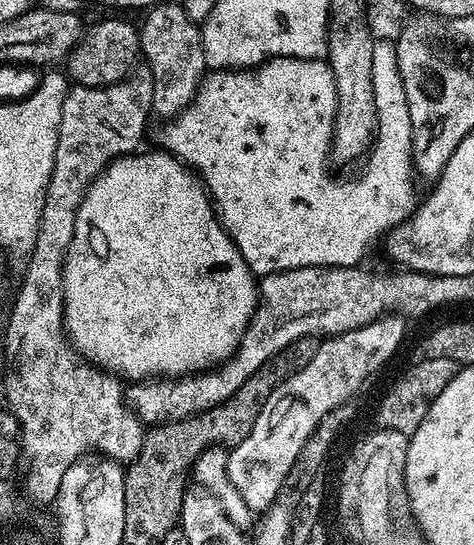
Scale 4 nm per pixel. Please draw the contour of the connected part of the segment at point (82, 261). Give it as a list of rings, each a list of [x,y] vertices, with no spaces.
[[[137,150],[127,156],[117,156],[86,190],[76,211],[74,238],[64,256],[64,326],[73,348],[89,364],[105,373],[117,372],[128,382],[144,382],[149,378],[185,378],[201,374],[224,364],[236,355],[240,339],[252,321],[258,307],[258,280],[250,266],[238,250],[238,246],[228,237],[228,231],[218,219],[204,181],[189,165],[170,152]]]

